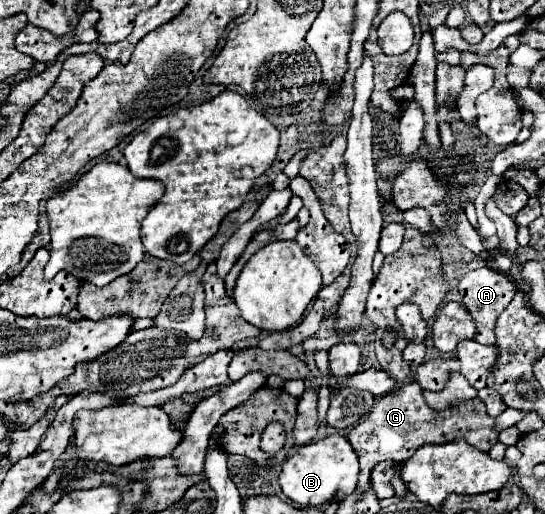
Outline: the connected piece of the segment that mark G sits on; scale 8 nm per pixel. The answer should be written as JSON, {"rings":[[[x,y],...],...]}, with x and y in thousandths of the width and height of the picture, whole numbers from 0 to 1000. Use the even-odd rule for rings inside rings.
{"rings":[[[761,741],[747,745],[732,761],[717,761],[688,780],[684,800],[673,804],[644,839],[640,862],[648,866],[651,881],[659,885],[659,940],[655,947],[673,947],[677,920],[688,901],[706,893],[743,897],[750,893],[769,870],[776,866],[813,866],[835,854],[853,854],[861,866],[875,870],[879,877],[897,877],[901,866],[912,858],[912,842],[905,839],[905,815],[890,804],[890,788],[879,772],[846,780],[817,800],[794,800],[772,772],[772,757]]]}

